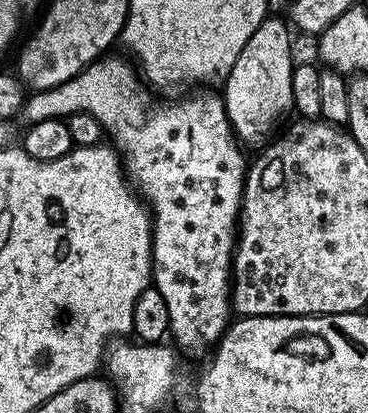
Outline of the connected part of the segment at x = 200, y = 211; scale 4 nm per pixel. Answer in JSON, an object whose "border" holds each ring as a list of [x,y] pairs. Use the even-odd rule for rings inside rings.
{"border":[[[101,56],[61,85],[53,85],[50,89],[36,89],[33,97],[31,94],[25,100],[22,117],[25,117],[28,125],[33,125],[42,119],[67,119],[76,113],[85,113],[94,115],[94,119],[102,123],[110,141],[112,137],[111,144],[123,164],[133,190],[150,210],[151,284],[162,291],[162,299],[166,299],[166,308],[170,310],[171,340],[181,354],[207,354],[224,336],[234,313],[230,286],[232,254],[236,247],[240,219],[240,200],[244,194],[244,149],[232,131],[224,98],[219,92],[196,93],[193,97],[182,98],[181,101],[155,101],[152,98],[153,90],[142,80],[133,62],[112,56]]]}

